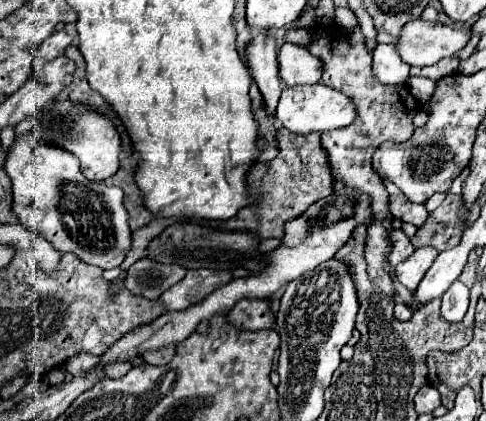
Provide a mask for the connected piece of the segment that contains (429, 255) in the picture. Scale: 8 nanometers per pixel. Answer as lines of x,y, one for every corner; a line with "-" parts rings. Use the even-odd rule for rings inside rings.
433,247
417,249
407,261
403,261
403,263
399,263
399,265
395,267
395,277
397,277
397,281
399,281
405,289
409,289
409,291
417,289
421,277
427,273
429,265
433,265
437,253
439,253
439,251
433,249

